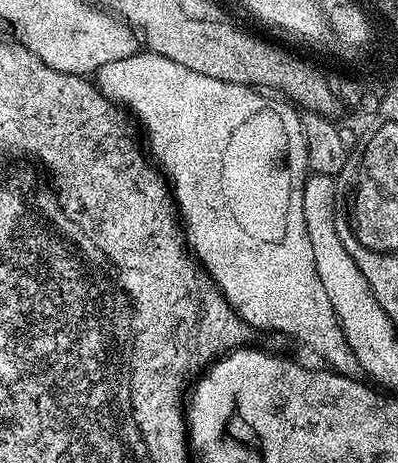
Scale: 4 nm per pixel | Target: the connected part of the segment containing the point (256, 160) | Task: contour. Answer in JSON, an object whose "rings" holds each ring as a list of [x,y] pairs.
{"rings":[[[147,50],[137,51],[135,56],[118,58],[118,62],[110,62],[102,66],[99,72],[95,73],[94,83],[105,99],[121,109],[129,108],[130,111],[136,112],[137,118],[144,123],[144,128],[148,131],[149,149],[147,148],[147,151],[149,153],[152,151],[160,159],[159,167],[170,185],[170,192],[174,197],[174,208],[182,221],[182,232],[186,237],[187,247],[198,261],[199,267],[211,276],[212,283],[224,295],[229,306],[248,323],[249,328],[253,330],[261,328],[264,332],[281,332],[282,335],[305,344],[314,355],[321,356],[325,360],[323,363],[331,371],[341,372],[343,376],[359,377],[360,364],[354,358],[354,350],[350,350],[346,342],[346,334],[342,334],[340,319],[338,314],[334,314],[334,306],[330,306],[330,298],[326,298],[326,286],[322,286],[322,278],[318,278],[318,270],[314,262],[314,246],[310,246],[310,234],[306,234],[306,218],[302,218],[302,190],[310,169],[308,140],[305,139],[304,131],[300,126],[301,115],[297,109],[280,98],[267,100],[264,97],[267,95],[263,91],[253,90],[242,84],[218,82],[218,78],[206,78],[206,74],[194,74],[194,70],[186,70],[186,66],[178,66],[178,62],[170,62],[170,58],[162,58]]]}

